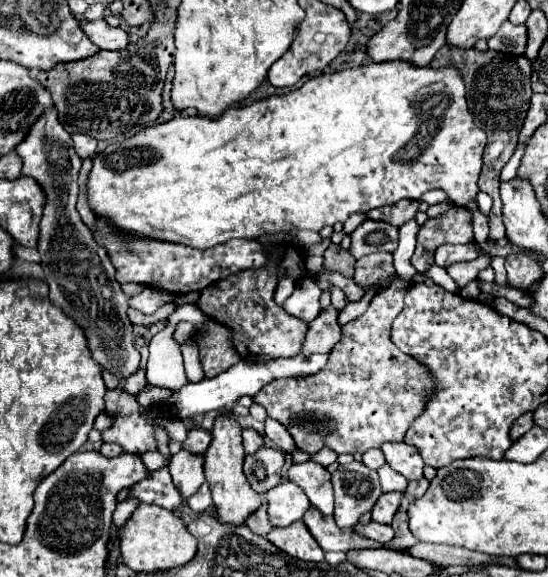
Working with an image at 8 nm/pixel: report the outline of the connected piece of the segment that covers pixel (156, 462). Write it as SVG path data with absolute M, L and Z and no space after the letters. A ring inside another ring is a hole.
M147 452L147 454L143 454L141 456L141 460L145 462L145 466L153 472L153 470L157 470L157 468L161 468L165 462L163 462L163 456L159 454L159 452Z

